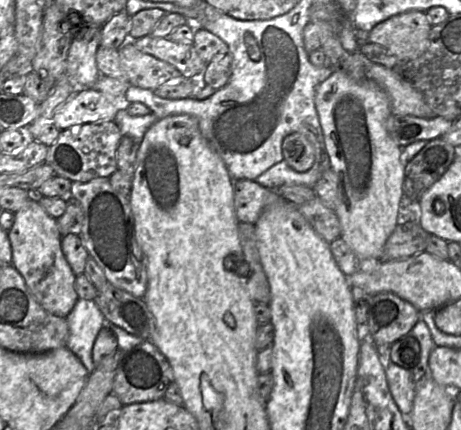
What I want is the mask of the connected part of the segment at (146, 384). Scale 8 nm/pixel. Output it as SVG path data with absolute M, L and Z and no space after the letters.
M145 340L123 352L115 371L112 393L123 405L153 401L164 398L172 381L172 369L168 360L150 340Z

